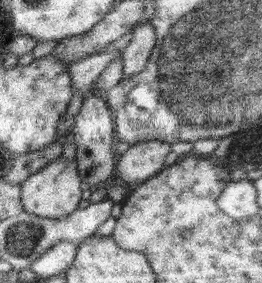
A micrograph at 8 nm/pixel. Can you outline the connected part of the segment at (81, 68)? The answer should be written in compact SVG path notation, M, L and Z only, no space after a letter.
M119 50L112 52L96 53L74 61L68 64L69 75L72 81L72 90L74 92L86 92L90 94L90 86L96 82L101 72L119 56L123 55Z

